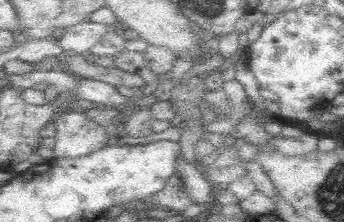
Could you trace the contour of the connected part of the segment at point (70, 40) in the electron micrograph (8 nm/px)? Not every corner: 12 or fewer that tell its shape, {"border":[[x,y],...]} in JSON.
{"border":[[86,20],[55,40],[61,52],[84,55],[109,28]]}

